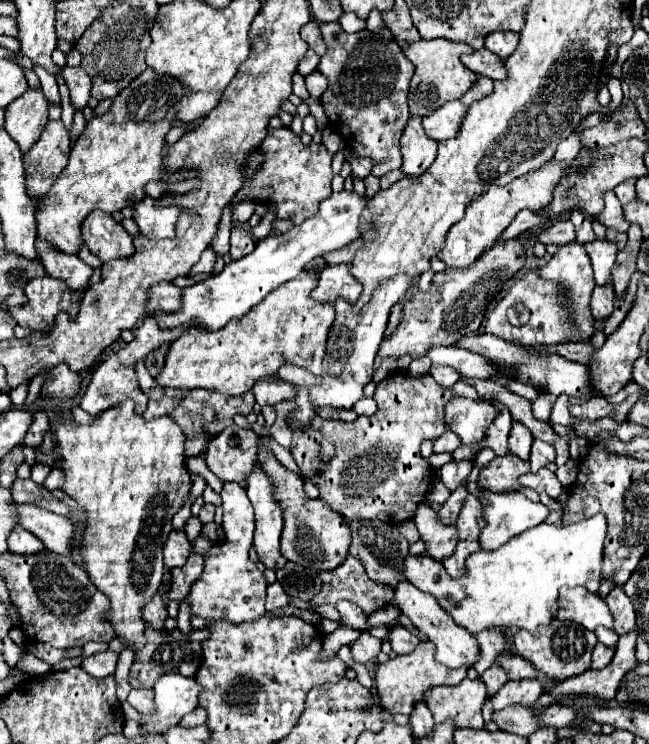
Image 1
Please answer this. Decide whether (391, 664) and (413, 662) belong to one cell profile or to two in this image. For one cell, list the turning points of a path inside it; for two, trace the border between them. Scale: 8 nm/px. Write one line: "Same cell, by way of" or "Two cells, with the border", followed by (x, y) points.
Same cell, by way of (412, 669)

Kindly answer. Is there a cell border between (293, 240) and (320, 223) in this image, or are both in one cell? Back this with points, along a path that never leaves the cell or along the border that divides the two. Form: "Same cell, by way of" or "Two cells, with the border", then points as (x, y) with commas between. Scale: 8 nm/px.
Same cell, by way of (304, 238)

